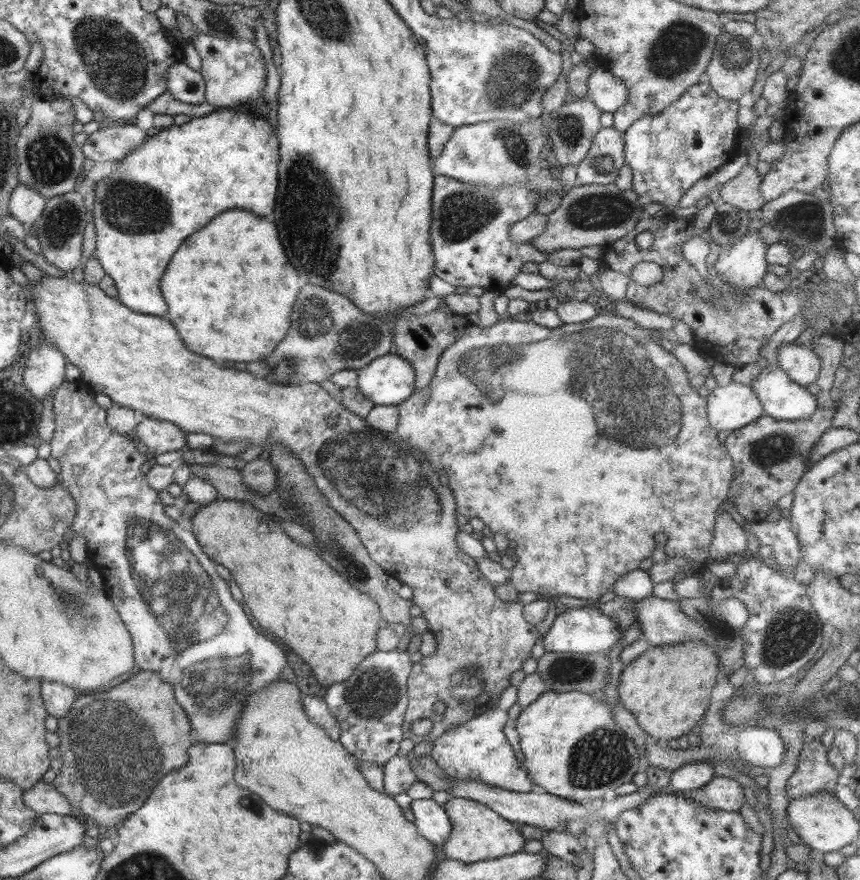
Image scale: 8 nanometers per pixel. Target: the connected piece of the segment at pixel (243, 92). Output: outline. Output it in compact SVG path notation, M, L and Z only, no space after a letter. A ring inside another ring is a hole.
M198 32L196 38L190 41L201 58L200 69L197 70L204 80L204 101L215 109L229 109L257 100L263 92L266 78L266 66L260 50L254 40L243 40L236 36L219 36L217 38Z

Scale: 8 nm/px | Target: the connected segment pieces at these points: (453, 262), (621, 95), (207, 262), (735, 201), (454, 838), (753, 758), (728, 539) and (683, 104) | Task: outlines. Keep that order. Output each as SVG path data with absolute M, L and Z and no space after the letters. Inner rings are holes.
M434 175L429 224L431 258L435 259L433 274L456 289L479 286L483 290L501 293L509 288L525 262L543 262L547 255L531 243L513 243L507 235L509 226L531 214L537 202L535 189L527 187L525 181L491 187Z
M595 66L587 77L586 96L593 99L596 108L601 112L615 113L627 102L627 89L622 80L611 74L606 68Z
M225 210L215 216L203 230L187 236L171 256L159 290L167 306L169 318L183 338L187 350L214 362L250 363L264 361L289 328L289 314L299 292L299 280L293 266L287 262L271 222L243 210Z
M743 165L735 177L719 186L719 196L724 203L757 214L765 202L759 194L761 179L755 167Z
M450 797L442 808L451 826L447 841L442 845L443 853L447 859L472 863L497 859L524 850L526 841L521 837L518 826L506 822L489 808L477 802L466 800L466 798L455 797Z
M743 726L735 740L739 759L745 764L775 768L783 760L785 745L776 729Z
M729 513L716 515L709 545L710 561L723 561L729 554L746 554L747 536L743 527L737 525Z
M703 79L687 87L675 102L670 103L659 114L644 114L643 117L633 121L622 137L624 164L631 169L631 190L637 196L648 196L651 202L656 202L660 206L665 204L675 206L681 195L694 182L706 178L737 155L740 129L736 124L737 109L739 100L719 98L711 90L707 80Z

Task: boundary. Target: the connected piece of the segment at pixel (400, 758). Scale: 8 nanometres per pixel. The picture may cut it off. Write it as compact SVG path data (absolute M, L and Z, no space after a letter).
M395 755L382 765L384 792L389 797L407 792L417 781L409 760L403 755Z

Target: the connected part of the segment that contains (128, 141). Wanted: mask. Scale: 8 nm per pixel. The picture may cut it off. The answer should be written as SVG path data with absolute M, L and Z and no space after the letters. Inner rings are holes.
M137 125L107 126L88 134L80 148L83 156L93 162L121 160L131 148L143 142L143 138L147 138L147 134Z

